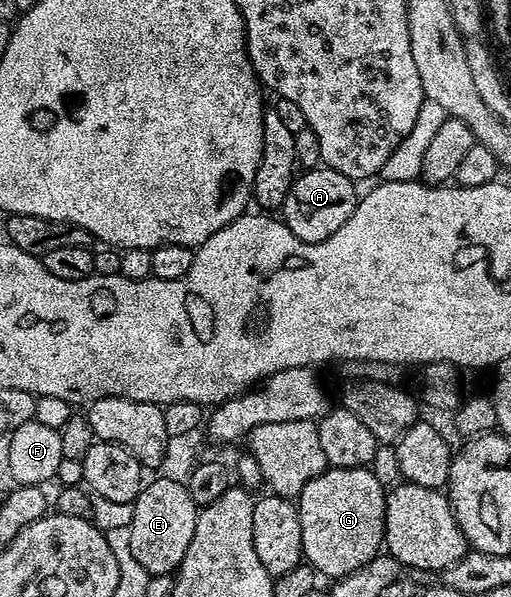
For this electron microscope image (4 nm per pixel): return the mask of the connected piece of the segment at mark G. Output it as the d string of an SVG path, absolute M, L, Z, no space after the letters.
M327 468L299 493L296 504L303 558L320 573L337 579L379 555L385 542L386 489L369 468Z

